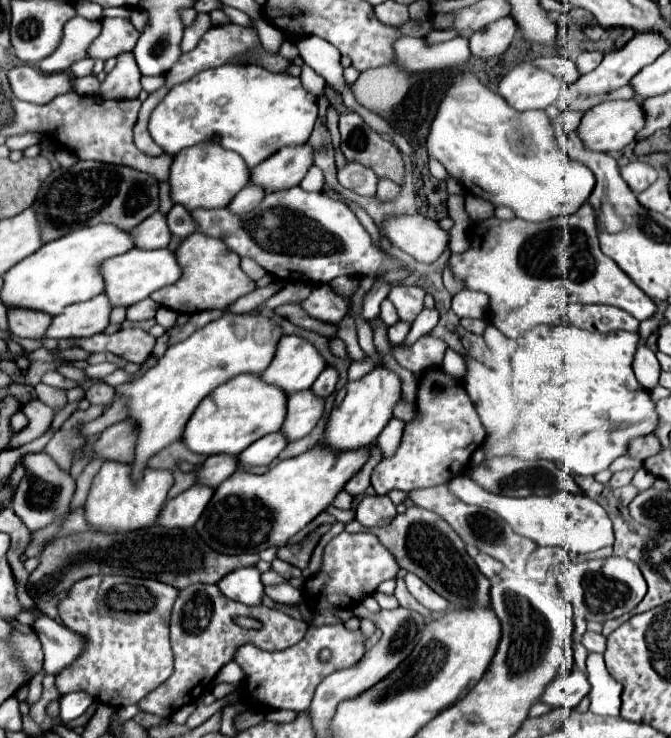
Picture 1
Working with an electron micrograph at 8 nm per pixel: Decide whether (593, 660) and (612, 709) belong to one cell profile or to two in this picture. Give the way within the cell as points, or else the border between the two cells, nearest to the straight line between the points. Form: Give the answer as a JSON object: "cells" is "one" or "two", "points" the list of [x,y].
{"cells":"one","points":[[602,685]]}

